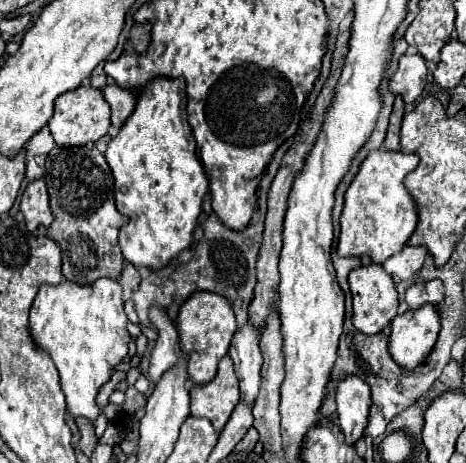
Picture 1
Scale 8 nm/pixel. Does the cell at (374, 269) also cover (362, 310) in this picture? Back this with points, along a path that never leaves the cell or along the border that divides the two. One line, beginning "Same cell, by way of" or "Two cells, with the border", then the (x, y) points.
Same cell, by way of (368, 287), (373, 298)

